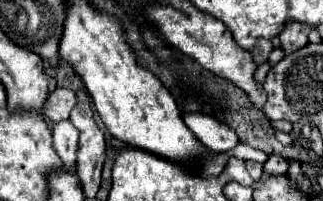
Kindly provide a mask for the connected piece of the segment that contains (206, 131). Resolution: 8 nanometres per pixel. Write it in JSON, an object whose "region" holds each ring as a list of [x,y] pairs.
{"region":[[[185,113],[183,121],[205,147],[217,153],[231,151],[239,145],[239,135],[229,125],[221,125],[215,117],[209,117],[205,113]]]}

